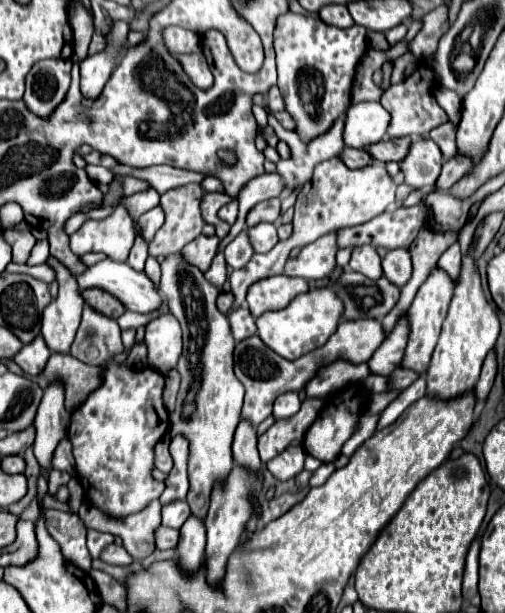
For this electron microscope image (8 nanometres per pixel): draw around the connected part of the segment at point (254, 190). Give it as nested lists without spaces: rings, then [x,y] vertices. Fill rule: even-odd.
[[[263,173],[255,179],[251,179],[239,193],[239,217],[237,217],[235,225],[231,226],[229,235],[221,240],[218,252],[223,252],[227,243],[230,243],[247,227],[245,217],[247,217],[249,209],[255,207],[255,203],[279,197],[283,191],[285,191],[285,183],[283,183],[281,175],[277,175],[277,173]]]

